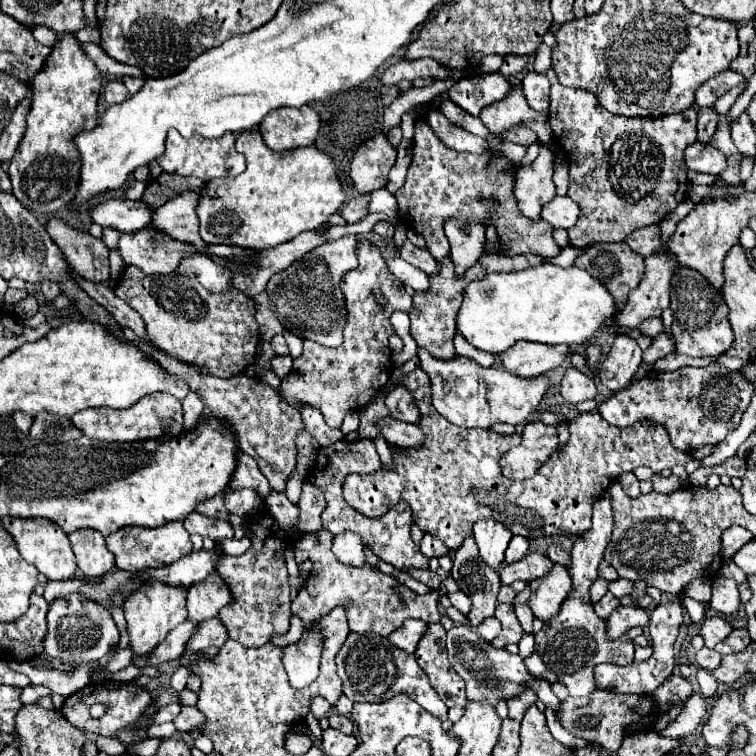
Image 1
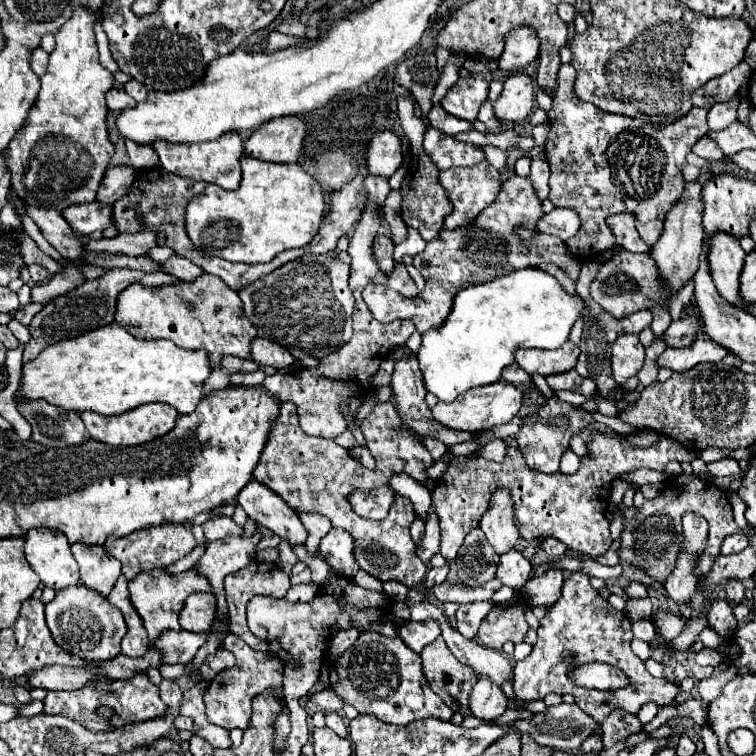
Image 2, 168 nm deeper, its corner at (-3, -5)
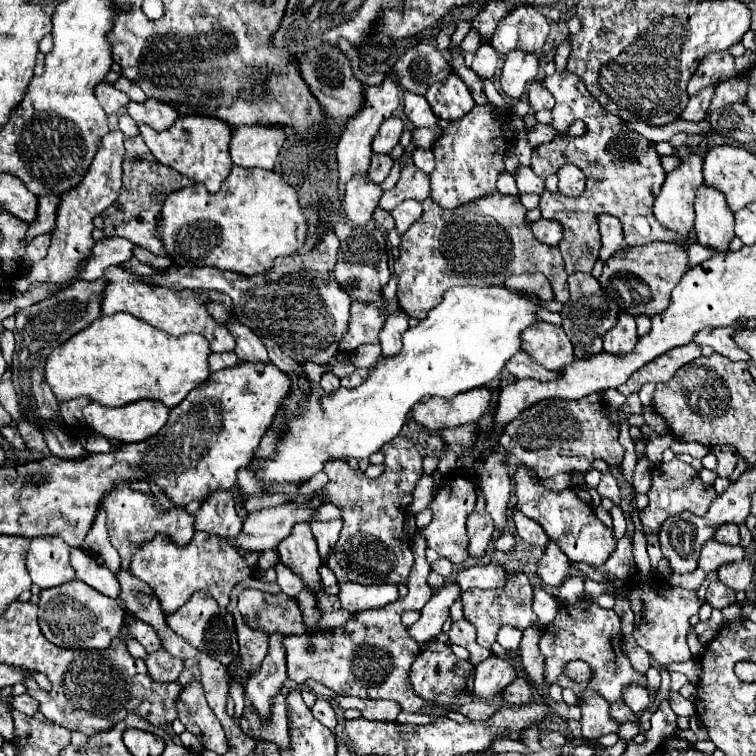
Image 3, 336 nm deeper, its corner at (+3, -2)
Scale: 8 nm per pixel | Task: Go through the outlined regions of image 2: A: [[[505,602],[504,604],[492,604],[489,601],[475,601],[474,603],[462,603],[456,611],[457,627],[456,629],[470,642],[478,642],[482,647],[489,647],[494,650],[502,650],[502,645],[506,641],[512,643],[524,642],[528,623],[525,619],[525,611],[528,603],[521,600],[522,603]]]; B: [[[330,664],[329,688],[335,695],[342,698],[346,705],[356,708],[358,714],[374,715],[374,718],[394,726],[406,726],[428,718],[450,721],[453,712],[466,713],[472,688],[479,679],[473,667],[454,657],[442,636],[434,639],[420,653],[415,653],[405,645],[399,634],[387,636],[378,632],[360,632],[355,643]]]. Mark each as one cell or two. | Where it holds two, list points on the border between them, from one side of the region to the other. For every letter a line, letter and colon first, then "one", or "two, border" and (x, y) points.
A: two, border (493, 605), (485, 614), (478, 627), (476, 633), (477, 641)
B: two, border (419, 653), (421, 672), (427, 684), (453, 711)

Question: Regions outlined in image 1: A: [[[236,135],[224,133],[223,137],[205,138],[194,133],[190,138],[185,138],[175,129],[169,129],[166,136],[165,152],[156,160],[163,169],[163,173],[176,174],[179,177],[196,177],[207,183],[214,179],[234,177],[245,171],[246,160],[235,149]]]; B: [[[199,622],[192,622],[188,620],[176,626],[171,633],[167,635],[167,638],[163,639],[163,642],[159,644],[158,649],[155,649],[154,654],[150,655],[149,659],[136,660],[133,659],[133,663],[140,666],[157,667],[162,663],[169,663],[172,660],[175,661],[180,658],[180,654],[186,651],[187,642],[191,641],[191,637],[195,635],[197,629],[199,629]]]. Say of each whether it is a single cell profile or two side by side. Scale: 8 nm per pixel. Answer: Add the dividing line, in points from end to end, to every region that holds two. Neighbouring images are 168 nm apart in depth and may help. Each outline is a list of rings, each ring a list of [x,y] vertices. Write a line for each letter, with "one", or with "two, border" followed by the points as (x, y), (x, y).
A: one
B: one

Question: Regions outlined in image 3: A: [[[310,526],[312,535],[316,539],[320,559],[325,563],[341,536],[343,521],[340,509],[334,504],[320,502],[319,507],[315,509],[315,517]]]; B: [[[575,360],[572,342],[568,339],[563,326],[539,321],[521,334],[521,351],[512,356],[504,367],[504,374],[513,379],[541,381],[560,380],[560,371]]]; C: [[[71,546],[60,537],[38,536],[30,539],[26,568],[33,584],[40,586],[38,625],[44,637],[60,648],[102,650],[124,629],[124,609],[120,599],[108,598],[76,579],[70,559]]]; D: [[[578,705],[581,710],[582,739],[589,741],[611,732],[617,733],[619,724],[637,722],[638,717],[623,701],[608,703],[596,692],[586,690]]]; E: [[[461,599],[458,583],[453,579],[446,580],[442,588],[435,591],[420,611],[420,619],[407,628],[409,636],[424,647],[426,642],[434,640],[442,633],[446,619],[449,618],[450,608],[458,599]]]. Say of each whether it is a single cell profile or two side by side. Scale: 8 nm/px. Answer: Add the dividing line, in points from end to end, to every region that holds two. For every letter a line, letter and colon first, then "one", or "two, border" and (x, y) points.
A: two, border (340, 519), (326, 521), (313, 521)
B: two, border (521, 351), (546, 368), (559, 372)
C: two, border (75, 579), (58, 585), (42, 589)
D: two, border (610, 703), (608, 714), (618, 725)
E: one

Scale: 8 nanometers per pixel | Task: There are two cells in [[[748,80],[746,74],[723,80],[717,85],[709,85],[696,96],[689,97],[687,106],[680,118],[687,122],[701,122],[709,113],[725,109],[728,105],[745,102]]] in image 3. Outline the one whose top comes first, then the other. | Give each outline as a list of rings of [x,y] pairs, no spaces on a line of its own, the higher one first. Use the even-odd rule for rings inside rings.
[[[739,74],[736,78],[723,80],[715,85],[715,92],[711,98],[709,113],[725,109],[728,105],[745,102],[748,80],[746,74]]]
[[[709,85],[697,92],[696,96],[689,97],[687,106],[680,118],[687,122],[701,122],[707,119],[714,92],[715,85]]]

